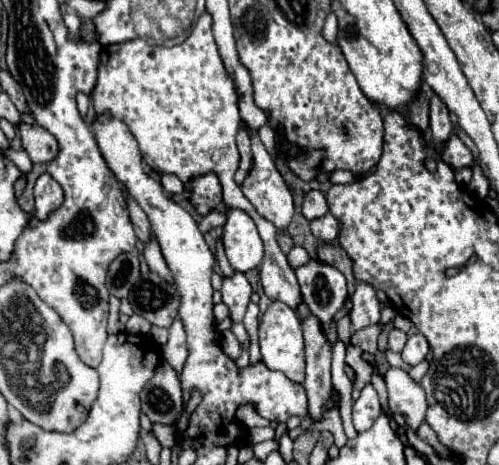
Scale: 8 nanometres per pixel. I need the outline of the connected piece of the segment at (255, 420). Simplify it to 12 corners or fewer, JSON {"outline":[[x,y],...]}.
{"outline":[[250,404],[236,412],[246,428],[270,426],[270,420],[258,416]]}

